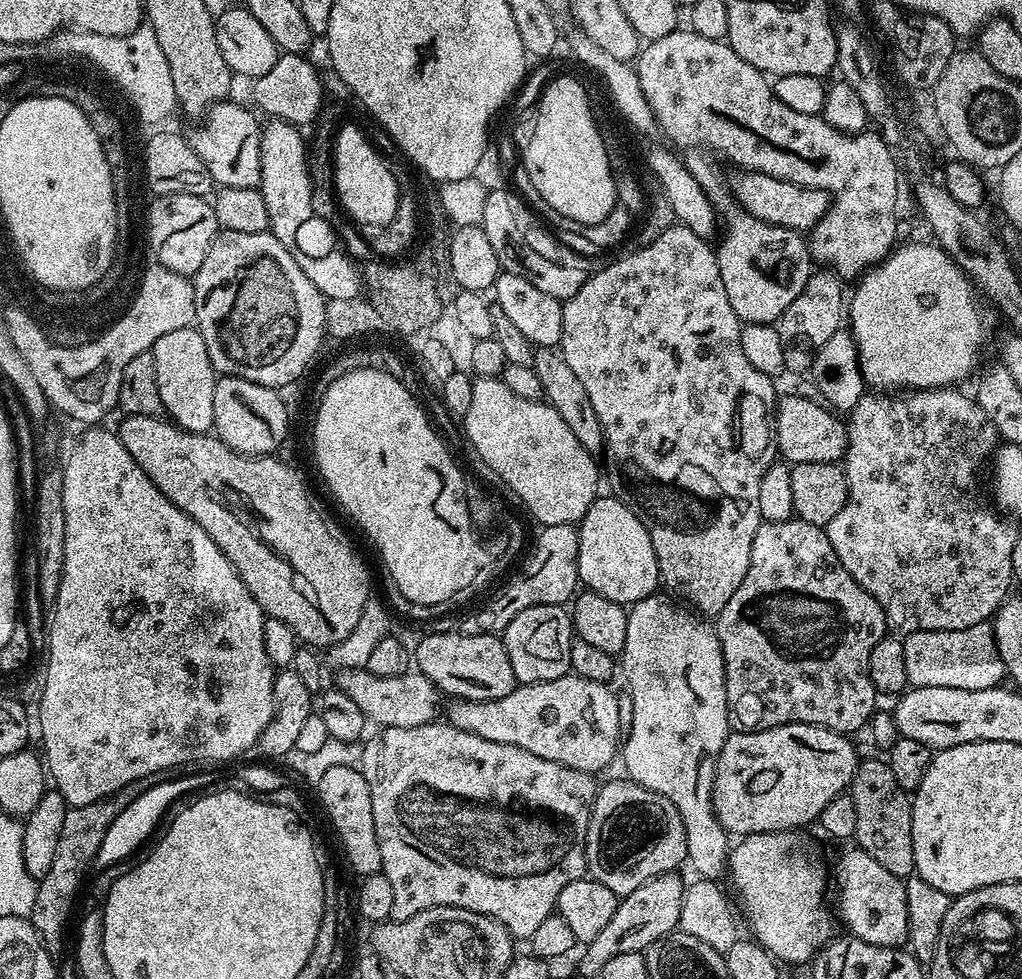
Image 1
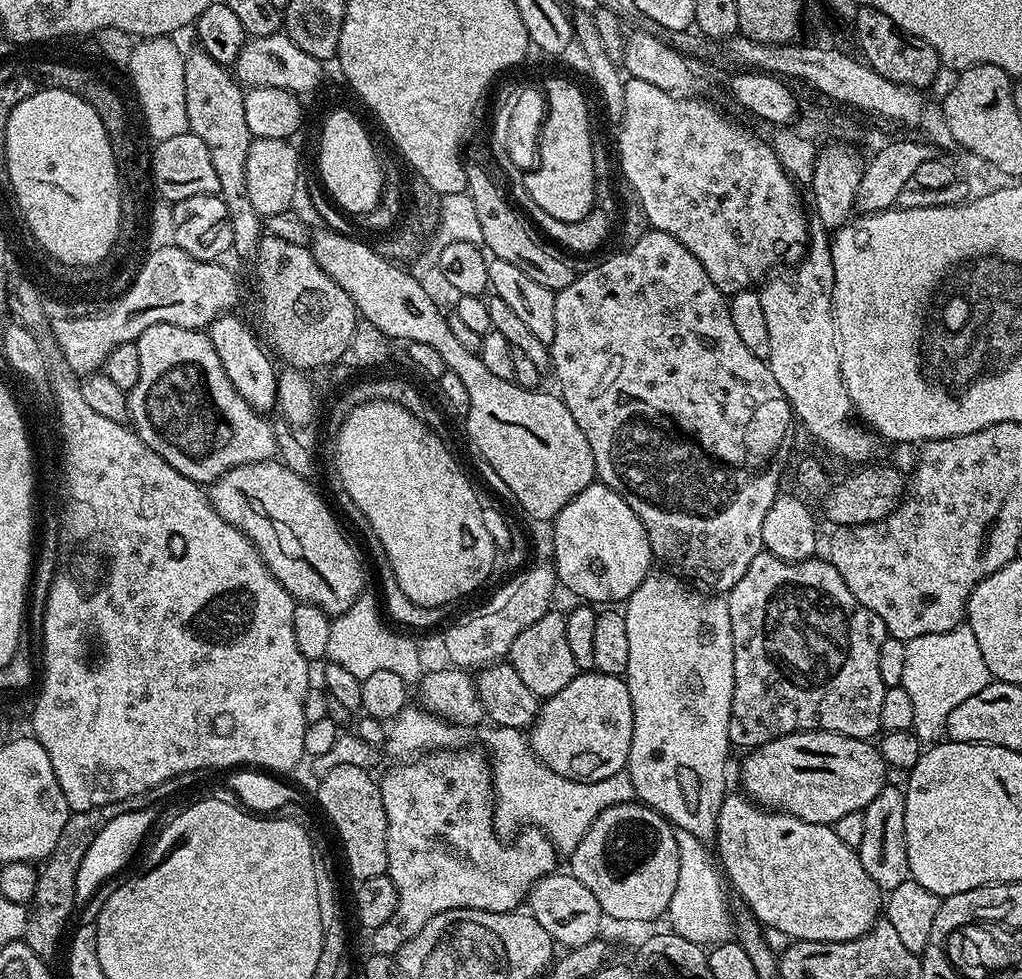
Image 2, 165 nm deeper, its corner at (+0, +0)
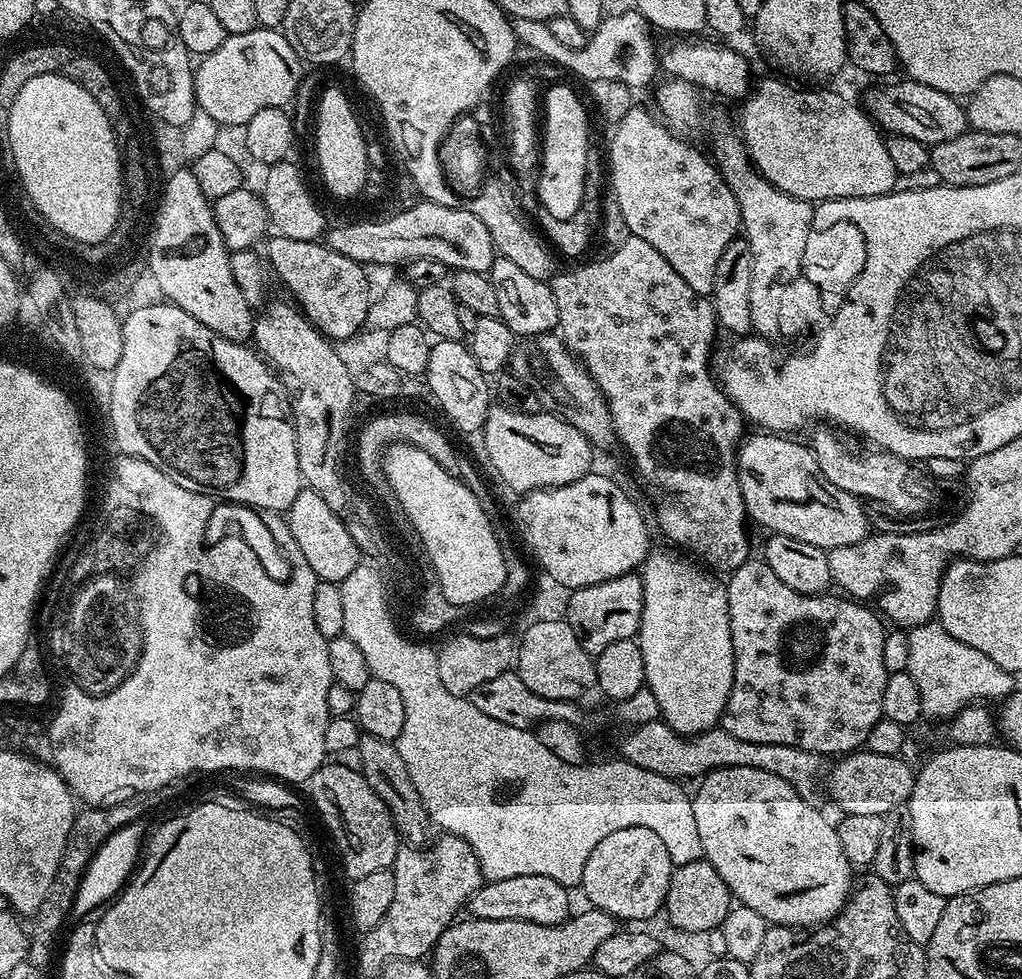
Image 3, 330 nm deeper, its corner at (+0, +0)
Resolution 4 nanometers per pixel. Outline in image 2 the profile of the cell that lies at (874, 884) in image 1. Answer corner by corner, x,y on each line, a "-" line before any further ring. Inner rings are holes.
743,794
732,795
725,795
722,810
718,810
714,852
727,883
736,887
737,894
745,900
741,901
765,929
773,928
788,936
789,941
846,942
876,925
882,916
882,889
862,870
859,851
846,846
835,827
802,822
802,818
794,818
788,812
761,808

